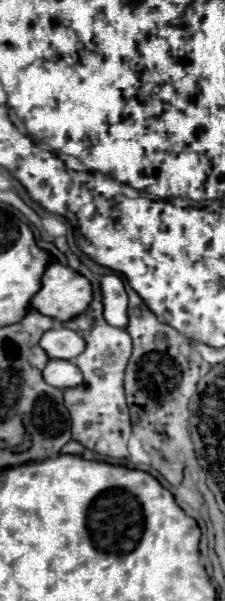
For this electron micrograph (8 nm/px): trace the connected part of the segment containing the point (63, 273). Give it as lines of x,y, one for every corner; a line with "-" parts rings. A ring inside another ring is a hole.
50,263
42,275
42,287
30,305
46,317
68,321
80,315
92,301
92,285
74,269

